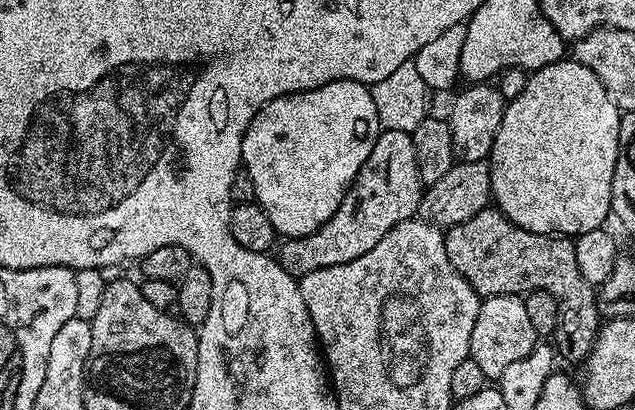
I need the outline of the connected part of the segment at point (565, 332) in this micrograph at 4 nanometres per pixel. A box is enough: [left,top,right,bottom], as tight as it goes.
[444,208,603,363]

